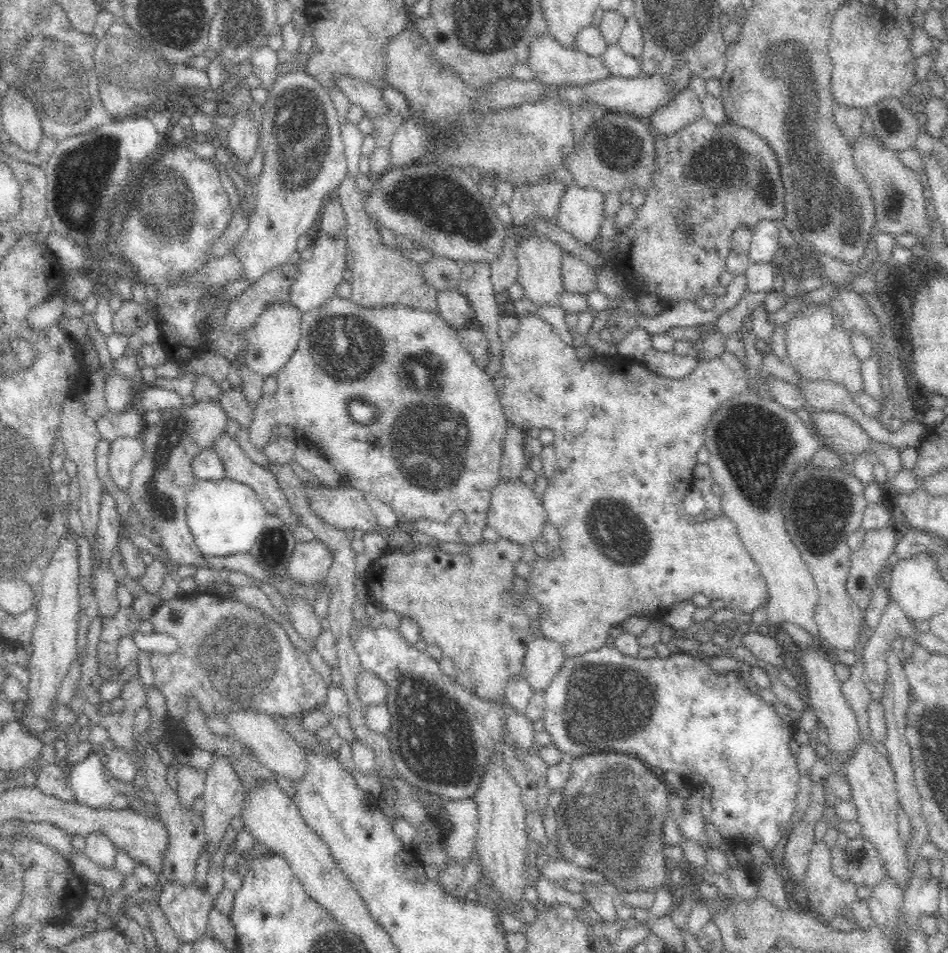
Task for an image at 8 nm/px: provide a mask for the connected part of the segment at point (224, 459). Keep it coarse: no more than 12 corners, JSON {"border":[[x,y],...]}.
{"border":[[220,434],[211,448],[225,478],[251,486],[268,514],[293,531],[287,496],[266,467],[250,462],[236,440]]}

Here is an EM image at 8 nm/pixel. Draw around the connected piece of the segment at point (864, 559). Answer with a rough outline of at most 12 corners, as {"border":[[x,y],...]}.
{"border":[[902,528],[870,531],[850,554],[846,589],[862,610]]}

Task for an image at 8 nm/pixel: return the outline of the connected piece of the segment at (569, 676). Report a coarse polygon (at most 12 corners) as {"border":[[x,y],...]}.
{"border":[[693,654],[567,658],[544,724],[712,786],[731,844],[794,810],[788,726]]}

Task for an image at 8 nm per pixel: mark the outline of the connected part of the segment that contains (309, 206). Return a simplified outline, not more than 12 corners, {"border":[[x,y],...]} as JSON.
{"border":[[305,72],[261,108],[241,278],[289,262],[347,174],[336,106]]}

